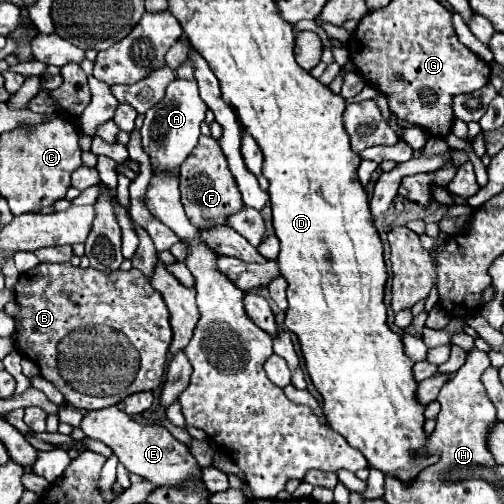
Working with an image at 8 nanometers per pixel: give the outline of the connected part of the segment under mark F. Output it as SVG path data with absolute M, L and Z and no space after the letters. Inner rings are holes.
M200 136L194 150L180 166L180 194L188 220L200 230L222 226L226 224L228 216L244 208L240 192L236 190L236 182L228 170L228 164L224 162L220 144L212 136Z

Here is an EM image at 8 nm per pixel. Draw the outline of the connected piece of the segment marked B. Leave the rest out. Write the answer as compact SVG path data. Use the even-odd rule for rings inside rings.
M42 262L36 268L20 274L14 288L14 298L18 304L16 330L18 330L18 352L36 362L40 376L52 382L78 410L100 410L114 404L120 404L126 396L156 390L162 384L166 370L168 346L172 342L172 328L168 322L168 308L160 298L160 292L150 286L150 282L132 268L130 272L116 270L116 274L104 274L94 268L82 270L70 262L50 264ZM128 342L140 354L140 366L136 376L132 376L132 366L128 360Z

